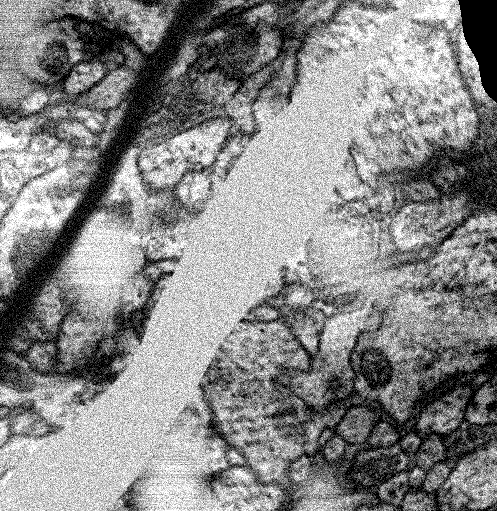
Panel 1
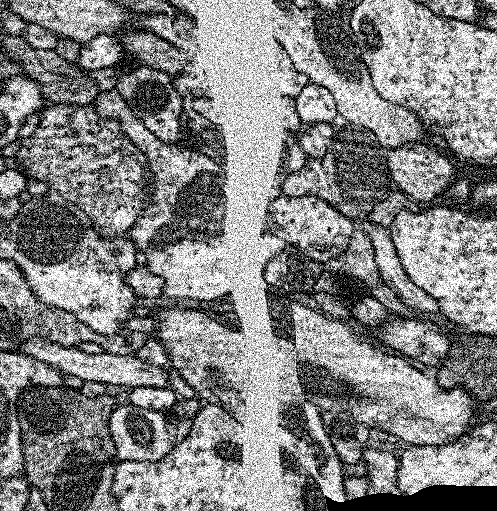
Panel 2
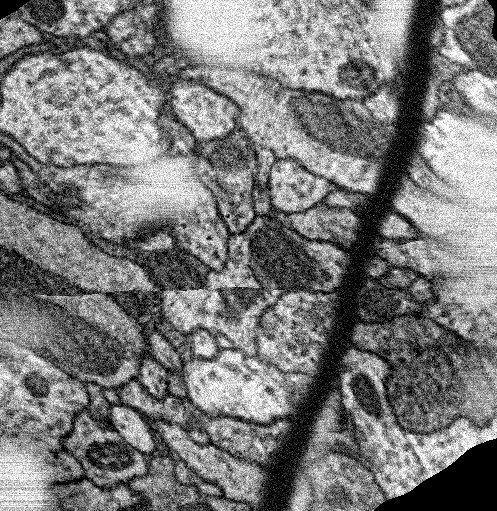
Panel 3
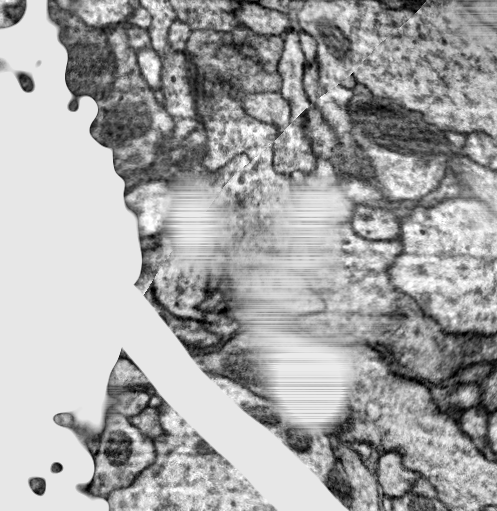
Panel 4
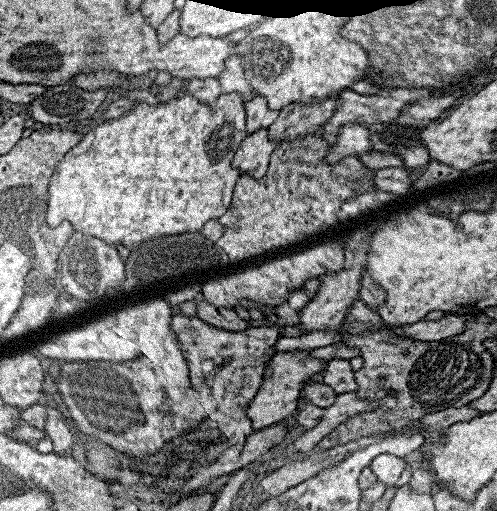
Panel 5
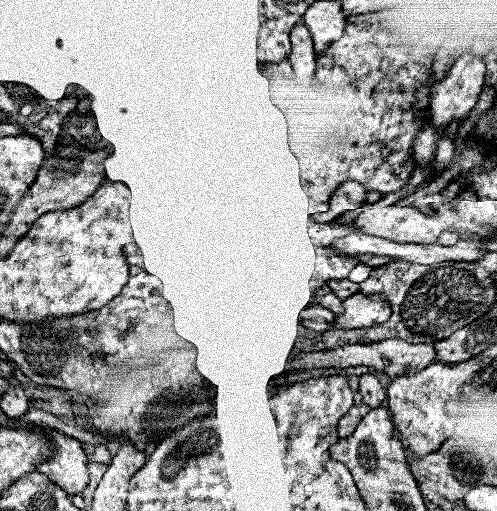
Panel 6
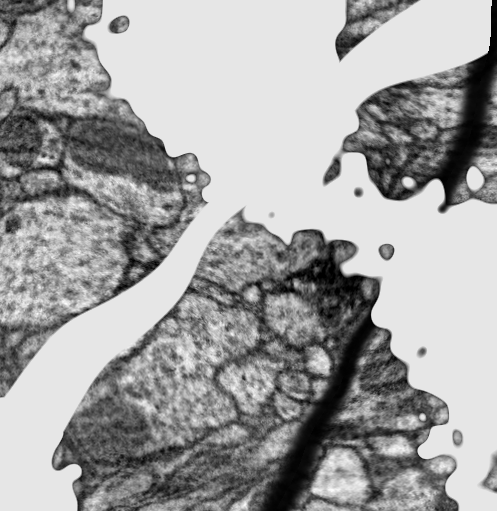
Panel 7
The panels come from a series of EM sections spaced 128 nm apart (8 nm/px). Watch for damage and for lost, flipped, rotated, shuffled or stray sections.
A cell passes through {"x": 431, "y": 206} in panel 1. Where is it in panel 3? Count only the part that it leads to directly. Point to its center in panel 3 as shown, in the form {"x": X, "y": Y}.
{"x": 208, "y": 116}

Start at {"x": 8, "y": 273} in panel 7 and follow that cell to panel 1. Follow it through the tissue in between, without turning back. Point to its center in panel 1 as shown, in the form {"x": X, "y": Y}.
{"x": 400, "y": 81}

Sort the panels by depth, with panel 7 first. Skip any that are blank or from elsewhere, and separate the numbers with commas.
7, 5, 6, 4, 3, 2, 1

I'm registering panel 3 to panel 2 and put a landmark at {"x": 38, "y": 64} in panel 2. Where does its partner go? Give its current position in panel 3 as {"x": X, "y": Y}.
{"x": 406, "y": 317}

